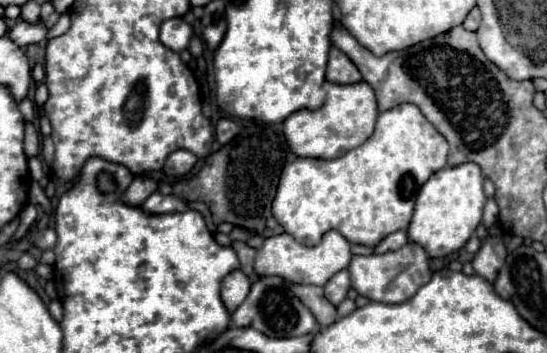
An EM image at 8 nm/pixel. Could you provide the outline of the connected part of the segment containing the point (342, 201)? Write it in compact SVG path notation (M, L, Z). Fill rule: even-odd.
M415 104L385 110L373 136L335 160L297 158L281 172L273 216L297 242L317 246L327 230L339 230L349 242L375 246L387 234L405 230L413 204L427 178L445 168L447 140L427 122Z

